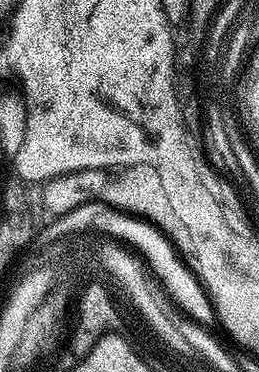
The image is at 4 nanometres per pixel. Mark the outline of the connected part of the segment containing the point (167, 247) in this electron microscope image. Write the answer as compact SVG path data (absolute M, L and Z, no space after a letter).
M94 200L82 203L67 214L56 217L51 223L53 223L52 226L47 226L43 230L43 242L47 244L79 236L84 232L94 232L96 235L106 236L122 243L138 255L144 267L149 271L150 277L159 283L163 293L184 319L191 319L204 328L211 326L210 322L213 322L211 300L207 297L207 291L203 289L202 282L187 267L187 263L183 261L167 235L151 221L136 217L135 214L124 212L119 208L114 210L113 207L106 206L103 200Z

